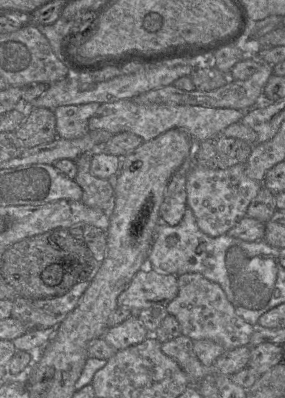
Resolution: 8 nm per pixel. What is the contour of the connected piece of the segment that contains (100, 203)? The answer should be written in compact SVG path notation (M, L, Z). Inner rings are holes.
M94 152L81 154L75 161L77 174L75 183L82 190L81 202L88 207L101 209L109 217L113 208L114 192L105 179L99 179L90 173L90 161Z

